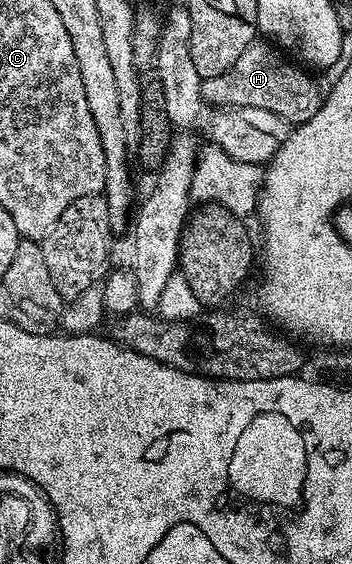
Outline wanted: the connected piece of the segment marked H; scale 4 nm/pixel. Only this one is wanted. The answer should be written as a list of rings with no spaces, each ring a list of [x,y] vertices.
[[[256,40],[237,56],[237,64],[229,72],[202,79],[201,97],[213,106],[265,108],[265,112],[281,116],[288,124],[298,124],[314,116],[321,101],[318,84],[306,73],[310,74],[284,57],[270,41]]]

